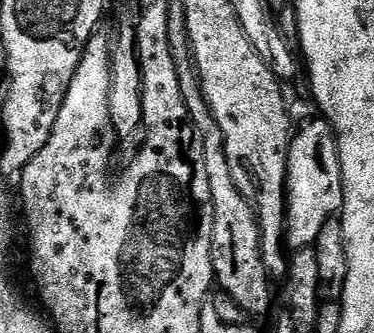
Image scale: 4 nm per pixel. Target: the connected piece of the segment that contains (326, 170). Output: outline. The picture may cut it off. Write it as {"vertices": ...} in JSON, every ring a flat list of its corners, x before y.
{"vertices":[[322,117,294,132,287,162,287,233,285,243,292,252,312,246,321,229,343,209,343,170,335,128]]}

